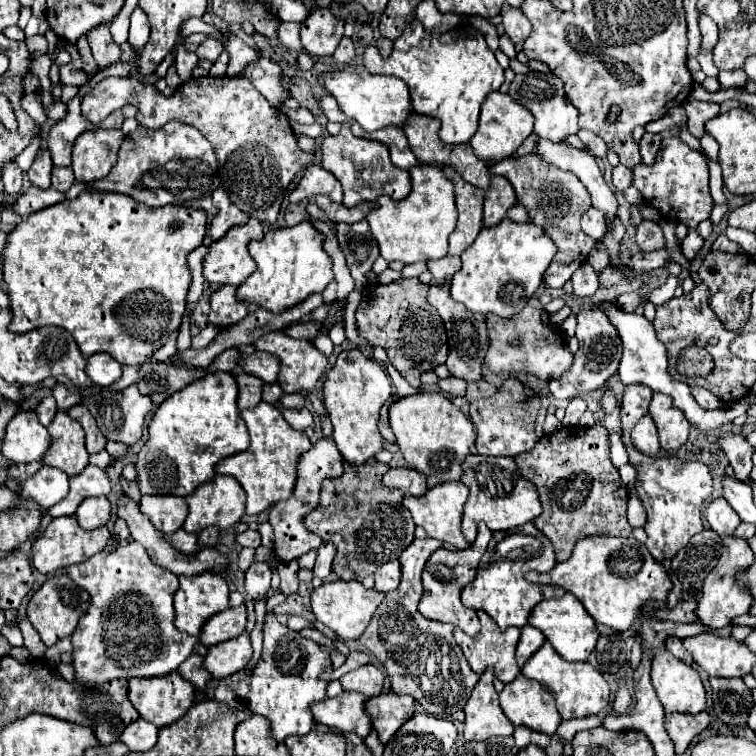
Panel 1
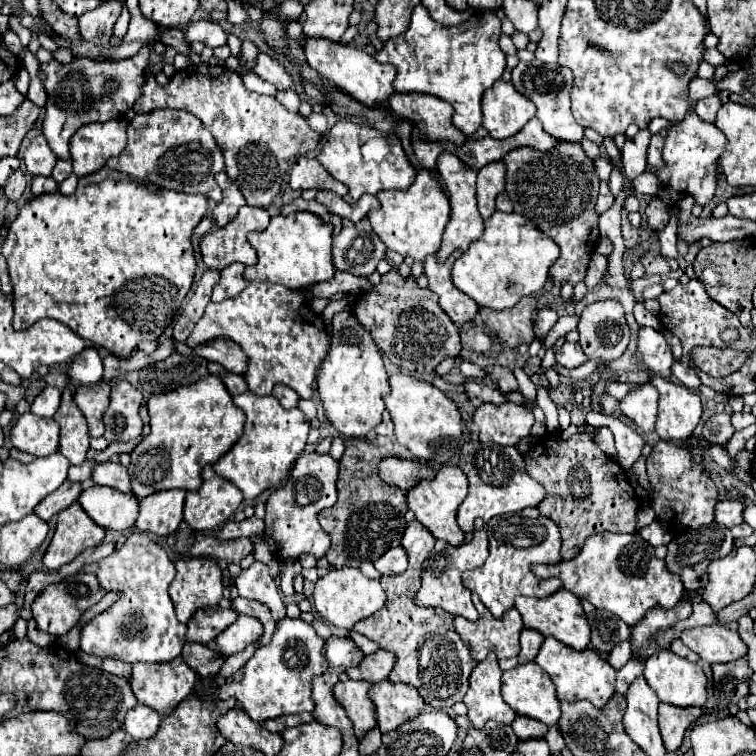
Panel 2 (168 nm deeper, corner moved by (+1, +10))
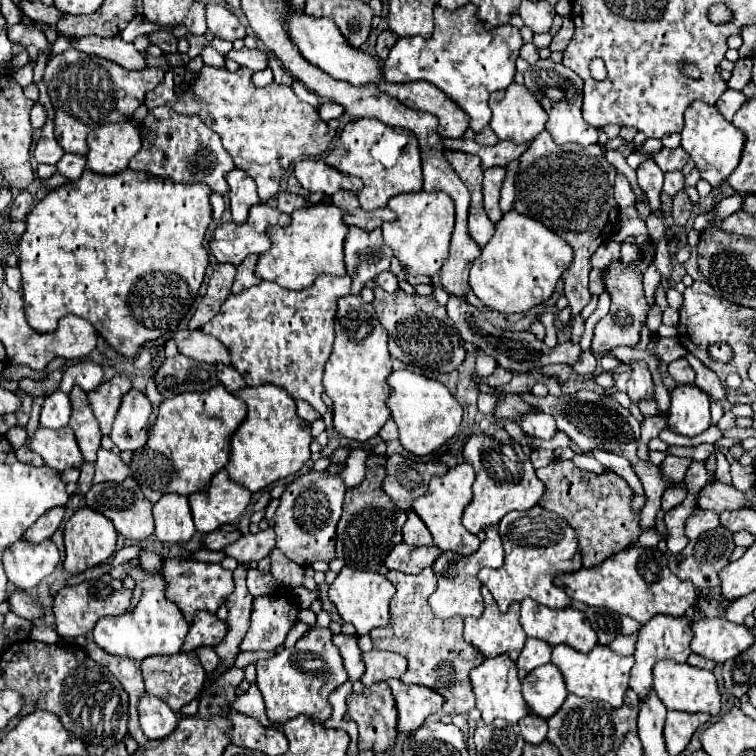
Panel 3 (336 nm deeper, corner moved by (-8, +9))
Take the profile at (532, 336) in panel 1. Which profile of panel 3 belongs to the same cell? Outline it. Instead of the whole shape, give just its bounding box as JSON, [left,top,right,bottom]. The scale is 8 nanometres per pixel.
[572,350,596,376]

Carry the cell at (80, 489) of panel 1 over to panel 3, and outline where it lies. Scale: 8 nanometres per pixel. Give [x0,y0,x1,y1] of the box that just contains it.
[22,506,66,544]

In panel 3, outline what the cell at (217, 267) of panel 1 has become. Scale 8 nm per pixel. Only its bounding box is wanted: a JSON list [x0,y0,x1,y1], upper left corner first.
[210,204,290,264]

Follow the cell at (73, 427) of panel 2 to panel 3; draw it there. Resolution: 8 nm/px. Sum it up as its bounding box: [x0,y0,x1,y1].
[70,386,102,462]

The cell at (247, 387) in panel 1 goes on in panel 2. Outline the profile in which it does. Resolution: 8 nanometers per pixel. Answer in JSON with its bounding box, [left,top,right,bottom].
[215,369,249,395]

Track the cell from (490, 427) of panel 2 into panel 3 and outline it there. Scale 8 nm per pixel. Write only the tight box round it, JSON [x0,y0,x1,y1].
[518,412,558,440]

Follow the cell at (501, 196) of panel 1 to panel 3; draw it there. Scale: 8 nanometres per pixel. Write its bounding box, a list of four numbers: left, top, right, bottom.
[483,168,506,222]

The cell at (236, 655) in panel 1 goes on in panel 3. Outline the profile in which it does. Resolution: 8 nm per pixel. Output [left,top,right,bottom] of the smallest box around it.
[242,592,298,650]

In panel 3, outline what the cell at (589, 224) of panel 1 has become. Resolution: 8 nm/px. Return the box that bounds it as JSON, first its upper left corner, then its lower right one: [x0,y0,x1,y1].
[614,174,636,208]

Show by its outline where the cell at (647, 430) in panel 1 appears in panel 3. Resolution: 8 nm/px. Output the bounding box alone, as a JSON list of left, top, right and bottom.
[628,360,654,402]

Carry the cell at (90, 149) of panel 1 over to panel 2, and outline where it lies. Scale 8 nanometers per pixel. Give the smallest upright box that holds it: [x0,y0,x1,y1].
[71,119,127,177]

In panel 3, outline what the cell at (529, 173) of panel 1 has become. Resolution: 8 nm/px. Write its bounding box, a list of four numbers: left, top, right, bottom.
[514,130,620,318]

